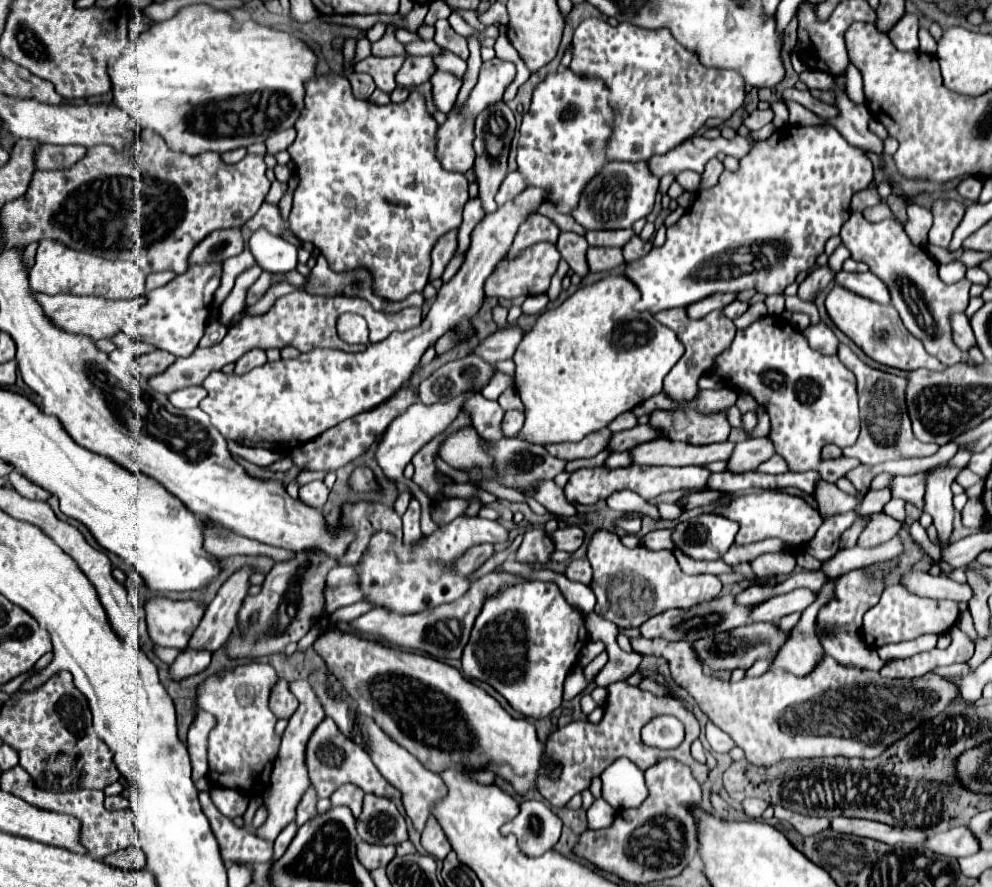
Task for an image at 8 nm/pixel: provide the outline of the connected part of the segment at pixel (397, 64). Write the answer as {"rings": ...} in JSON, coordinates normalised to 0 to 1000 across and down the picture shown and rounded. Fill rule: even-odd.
{"rings":[[[369,64],[365,69],[361,69],[357,73],[357,78],[361,82],[373,82],[373,87],[377,89],[379,98],[387,105],[395,105],[399,100],[399,91],[397,85],[399,80],[405,76],[407,67],[377,67],[377,64]]]}

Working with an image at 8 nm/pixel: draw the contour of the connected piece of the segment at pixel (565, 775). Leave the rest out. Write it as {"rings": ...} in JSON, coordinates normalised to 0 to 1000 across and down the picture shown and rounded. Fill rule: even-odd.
{"rings":[[[623,768],[623,770],[619,770],[619,772],[615,772],[611,777],[613,779],[611,800],[603,817],[597,817],[593,812],[577,813],[571,820],[560,822],[550,833],[550,849],[560,860],[567,862],[567,874],[565,874],[565,878],[560,883],[552,883],[548,876],[544,876],[542,892],[546,894],[546,899],[550,899],[558,910],[571,908],[581,894],[593,890],[597,876],[607,874],[607,869],[625,853],[637,856],[637,860],[641,860],[647,869],[651,869],[655,862],[659,862],[665,856],[679,853],[679,856],[685,856],[688,860],[692,860],[698,867],[704,883],[712,883],[714,871],[716,871],[714,862],[702,860],[698,856],[698,851],[696,851],[696,840],[706,829],[706,815],[698,806],[694,806],[694,802],[688,795],[683,795],[681,788],[663,786],[663,784],[659,784],[655,779],[645,779],[643,773],[633,772],[631,768]],[[663,806],[679,806],[690,815],[690,820],[694,824],[694,833],[690,833],[690,838],[685,842],[681,842],[681,844],[663,844],[663,842],[653,842],[647,835],[645,822],[655,811],[659,811]]]}

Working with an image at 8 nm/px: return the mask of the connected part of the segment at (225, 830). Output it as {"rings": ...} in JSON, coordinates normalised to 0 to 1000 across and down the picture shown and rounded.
{"rings":[[[208,892],[202,894],[202,908],[212,923],[212,932],[220,946],[226,971],[242,973],[270,973],[274,968],[274,950],[258,944],[246,932],[238,932],[230,921],[222,919]]]}

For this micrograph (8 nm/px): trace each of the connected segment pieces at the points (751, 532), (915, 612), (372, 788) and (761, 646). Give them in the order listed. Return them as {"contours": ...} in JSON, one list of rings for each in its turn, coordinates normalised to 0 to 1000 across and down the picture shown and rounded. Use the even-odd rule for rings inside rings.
{"contours":[[[[768,554],[768,556],[754,556],[736,563],[734,569],[724,572],[720,578],[734,581],[734,585],[742,585],[746,590],[746,599],[742,603],[742,612],[760,612],[772,605],[784,605],[798,614],[800,619],[813,617],[821,601],[827,594],[827,578],[817,567],[813,567],[804,558],[796,558],[790,554]]],[[[899,660],[891,664],[885,682],[881,682],[871,693],[871,723],[875,729],[889,729],[895,725],[907,725],[923,720],[931,714],[952,714],[956,711],[966,698],[966,682],[958,675],[923,675],[921,671],[915,671],[911,662]]],[[[329,808],[319,824],[315,826],[315,833],[310,838],[310,871],[313,871],[313,880],[319,883],[319,892],[323,899],[333,899],[343,885],[355,883],[361,885],[367,894],[379,894],[391,901],[401,901],[403,892],[399,892],[399,887],[395,887],[385,874],[383,869],[377,865],[373,851],[359,840],[357,835],[353,835],[337,815],[337,811]]],[[[758,702],[758,705],[750,705],[744,709],[738,709],[734,714],[726,714],[726,716],[716,716],[714,720],[706,720],[700,725],[708,747],[716,750],[720,756],[732,756],[732,754],[742,754],[742,752],[758,752],[758,747],[766,741],[774,741],[778,738],[782,732],[786,732],[792,723],[792,716],[782,709],[782,705],[778,702]]]]}

